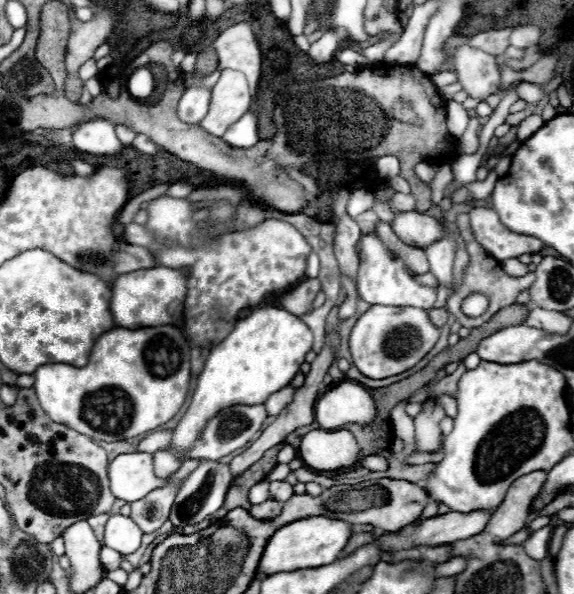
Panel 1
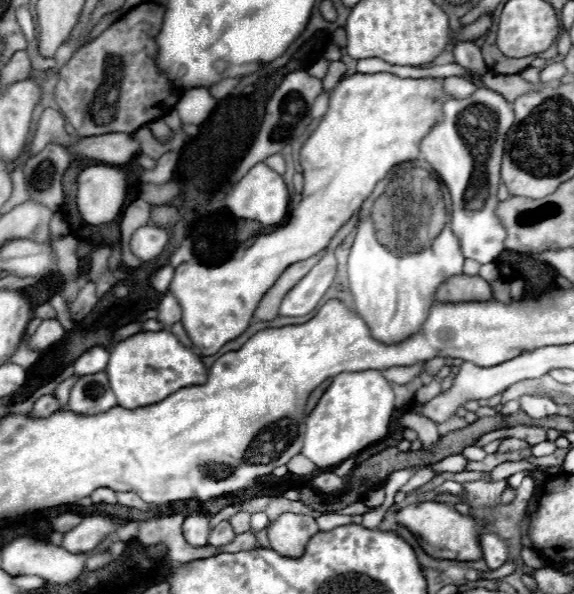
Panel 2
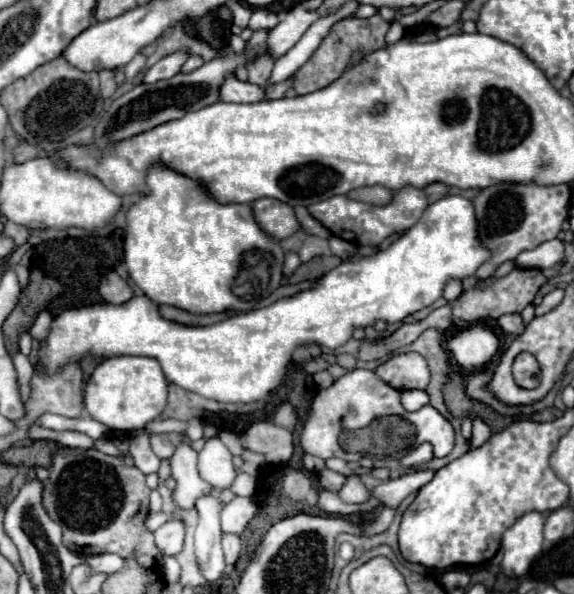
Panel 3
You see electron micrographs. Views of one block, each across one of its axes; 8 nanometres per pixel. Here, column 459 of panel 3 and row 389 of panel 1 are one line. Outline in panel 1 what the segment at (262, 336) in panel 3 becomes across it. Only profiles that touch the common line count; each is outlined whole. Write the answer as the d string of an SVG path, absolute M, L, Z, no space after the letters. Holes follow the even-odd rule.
M284 308L254 310L248 318L238 320L234 330L210 350L204 370L198 376L192 402L172 432L170 448L152 454L156 476L168 478L182 466L180 454L192 450L196 438L204 432L204 426L220 410L238 404L264 404L270 394L288 386L288 382L300 372L300 364L306 362L306 354L312 350L312 340L312 330Z

